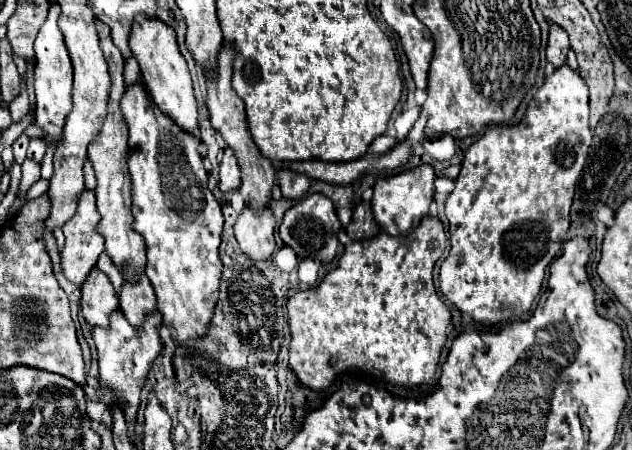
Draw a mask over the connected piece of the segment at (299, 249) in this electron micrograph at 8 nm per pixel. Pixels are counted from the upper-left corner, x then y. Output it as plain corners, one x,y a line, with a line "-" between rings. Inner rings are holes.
312,193
312,195
306,195
304,199
300,199
294,207
290,207
286,211
284,221
280,225
280,237
288,247
292,247
296,251
296,255
300,259
332,263
338,253
338,231
340,229
342,229
342,225
336,217
334,203
320,193

